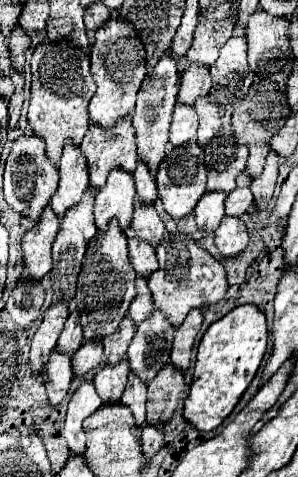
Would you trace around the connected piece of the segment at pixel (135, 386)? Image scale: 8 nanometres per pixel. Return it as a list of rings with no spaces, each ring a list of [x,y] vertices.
[[[134,372],[128,376],[128,384],[126,384],[126,390],[120,402],[134,412],[138,426],[146,422],[146,406],[144,406],[146,404],[146,384],[142,384],[142,380],[134,376]]]

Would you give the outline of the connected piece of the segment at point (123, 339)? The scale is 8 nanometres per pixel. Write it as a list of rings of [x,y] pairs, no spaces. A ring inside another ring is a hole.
[[[124,316],[122,324],[118,324],[118,332],[114,332],[114,336],[108,336],[104,340],[104,356],[108,364],[118,364],[126,356],[134,332],[136,332],[134,320],[130,320],[130,316]]]

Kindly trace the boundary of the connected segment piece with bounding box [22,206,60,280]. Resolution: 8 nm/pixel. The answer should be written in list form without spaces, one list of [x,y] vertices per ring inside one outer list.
[[[46,206],[40,224],[28,230],[22,238],[22,250],[26,256],[24,262],[30,278],[34,280],[42,280],[52,268],[52,242],[56,238],[58,226],[60,226],[58,216],[54,216],[54,210]]]

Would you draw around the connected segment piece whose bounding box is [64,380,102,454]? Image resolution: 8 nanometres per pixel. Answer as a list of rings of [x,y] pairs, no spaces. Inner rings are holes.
[[[92,380],[82,382],[76,392],[72,394],[68,402],[68,414],[66,414],[66,424],[64,424],[64,436],[68,440],[68,448],[74,454],[82,454],[86,446],[86,436],[82,430],[84,418],[92,416],[100,408],[102,400],[98,398],[98,392],[94,388]]]

